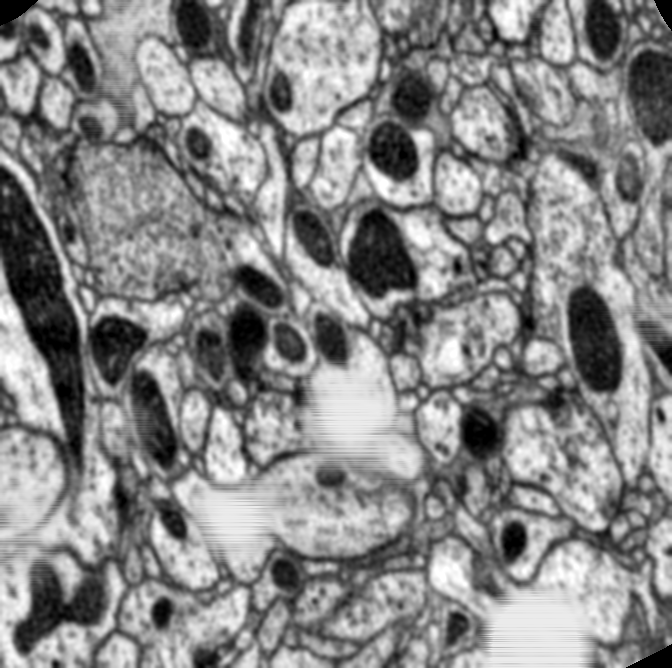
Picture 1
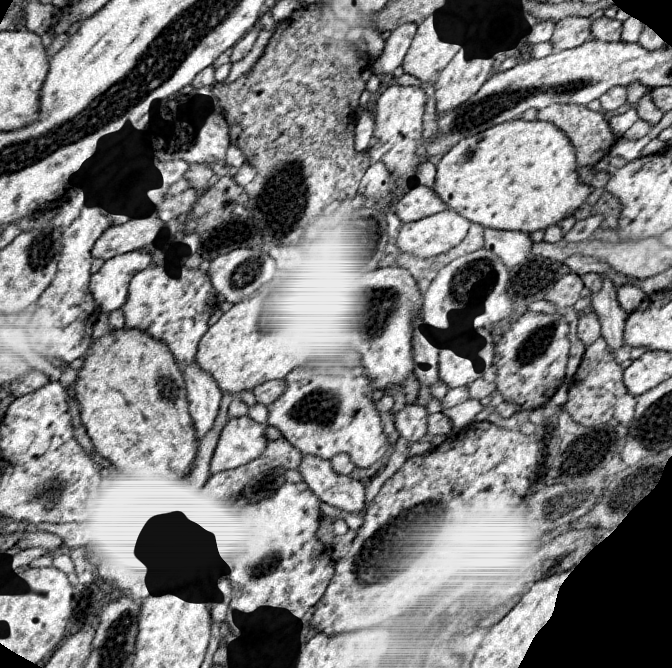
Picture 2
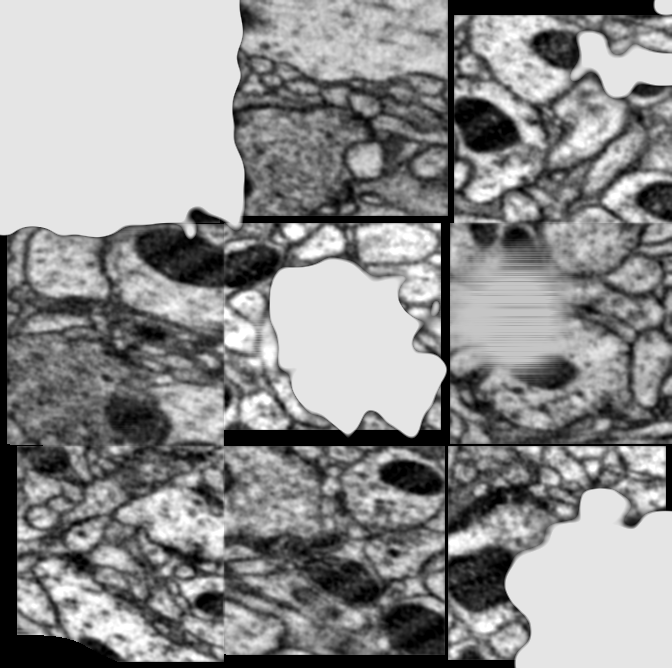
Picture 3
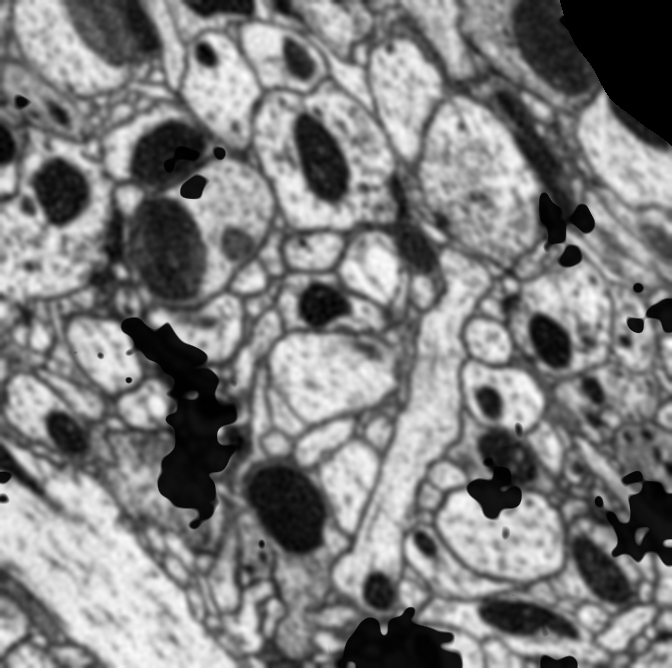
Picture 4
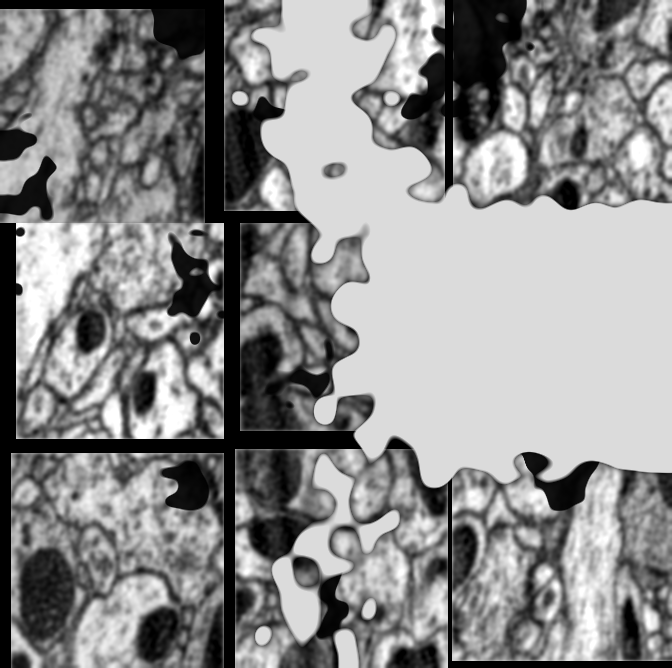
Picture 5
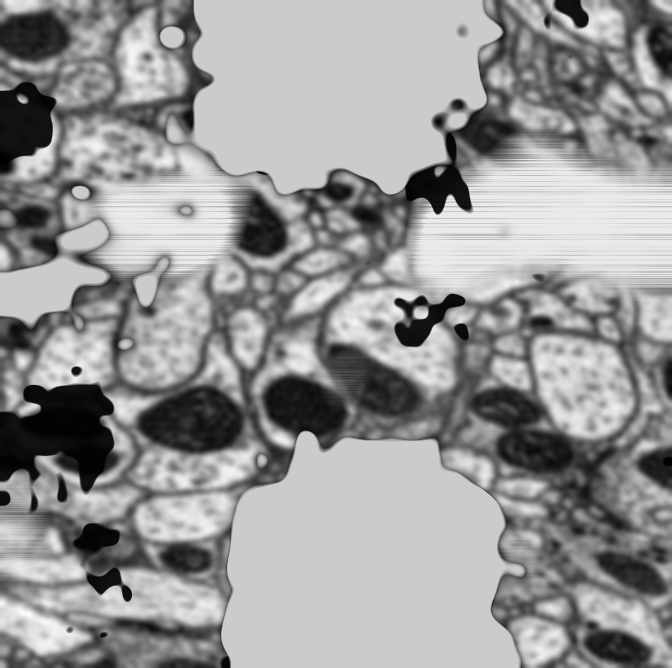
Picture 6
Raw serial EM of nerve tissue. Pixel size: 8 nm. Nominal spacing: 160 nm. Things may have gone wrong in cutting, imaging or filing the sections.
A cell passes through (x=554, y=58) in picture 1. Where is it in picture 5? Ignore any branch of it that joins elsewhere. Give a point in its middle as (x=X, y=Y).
(x=671, y=108)

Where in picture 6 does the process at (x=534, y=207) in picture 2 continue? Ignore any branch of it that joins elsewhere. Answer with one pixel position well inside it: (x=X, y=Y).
(x=587, y=387)

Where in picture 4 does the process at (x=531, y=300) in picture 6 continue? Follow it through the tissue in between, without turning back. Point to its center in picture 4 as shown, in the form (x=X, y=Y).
(x=426, y=550)

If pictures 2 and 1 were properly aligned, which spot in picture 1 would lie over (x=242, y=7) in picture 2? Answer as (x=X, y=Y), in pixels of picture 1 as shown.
(x=44, y=230)

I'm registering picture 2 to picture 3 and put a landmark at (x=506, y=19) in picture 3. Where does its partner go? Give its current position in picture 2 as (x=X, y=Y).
(x=233, y=331)

